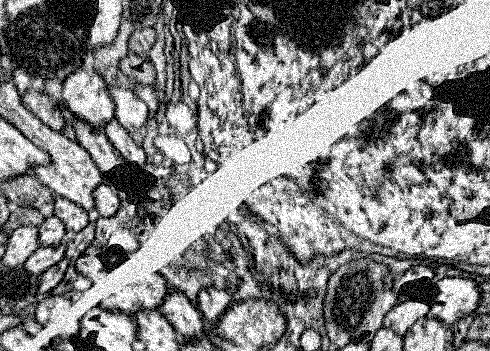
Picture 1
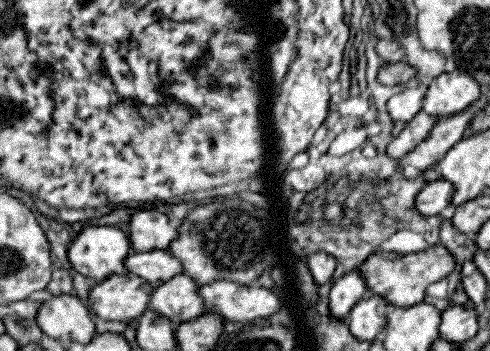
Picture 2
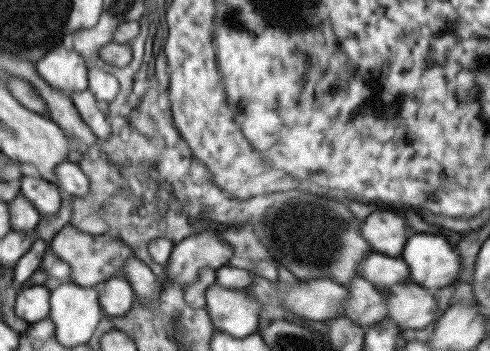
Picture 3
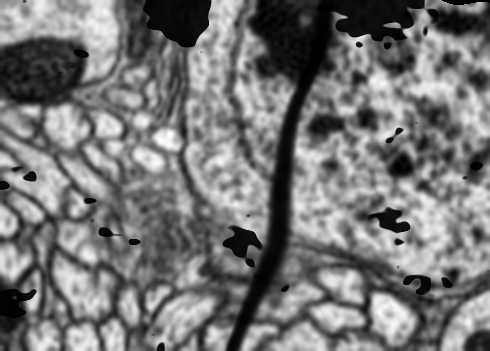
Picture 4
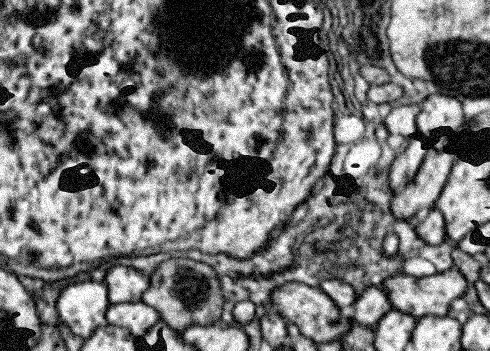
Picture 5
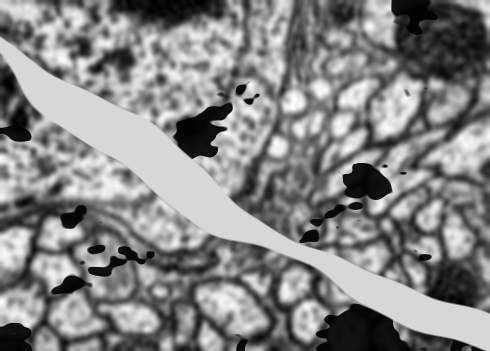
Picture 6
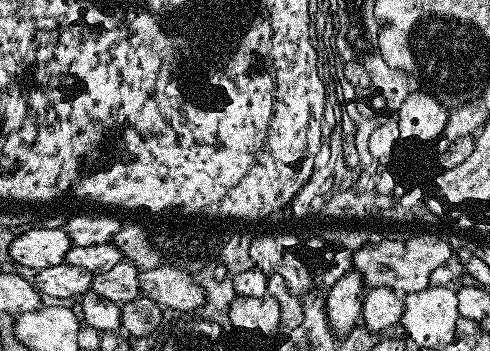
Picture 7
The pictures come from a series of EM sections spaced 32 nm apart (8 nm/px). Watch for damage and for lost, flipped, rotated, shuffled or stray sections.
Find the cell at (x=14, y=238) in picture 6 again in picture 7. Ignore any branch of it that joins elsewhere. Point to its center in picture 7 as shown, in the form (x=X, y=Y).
(x=38, y=249)

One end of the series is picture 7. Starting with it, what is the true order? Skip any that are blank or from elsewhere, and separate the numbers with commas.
7, 3, 2, 1, 5, 4, 6

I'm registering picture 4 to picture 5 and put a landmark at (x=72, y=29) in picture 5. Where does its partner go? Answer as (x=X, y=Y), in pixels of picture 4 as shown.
(x=412, y=35)

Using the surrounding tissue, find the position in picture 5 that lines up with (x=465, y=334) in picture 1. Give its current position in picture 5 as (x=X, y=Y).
(x=65, y=347)

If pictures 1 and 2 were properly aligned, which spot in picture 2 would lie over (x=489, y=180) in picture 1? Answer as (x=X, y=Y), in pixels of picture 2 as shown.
(x=92, y=116)

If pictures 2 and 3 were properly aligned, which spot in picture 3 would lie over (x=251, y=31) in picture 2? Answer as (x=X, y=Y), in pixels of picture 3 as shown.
(x=301, y=28)

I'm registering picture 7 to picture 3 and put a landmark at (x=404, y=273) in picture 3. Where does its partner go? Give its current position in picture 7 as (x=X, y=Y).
(x=73, y=259)

